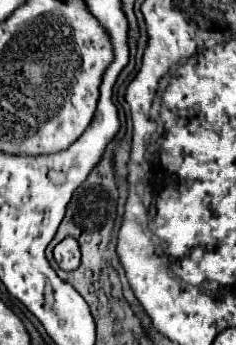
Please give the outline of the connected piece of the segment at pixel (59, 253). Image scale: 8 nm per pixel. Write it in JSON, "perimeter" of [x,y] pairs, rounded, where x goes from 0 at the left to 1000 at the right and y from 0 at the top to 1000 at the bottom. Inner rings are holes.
{"perimeter":[[[271,690],[237,719],[229,719],[229,754],[271,788],[305,788],[339,771],[339,713],[314,690]]]}

